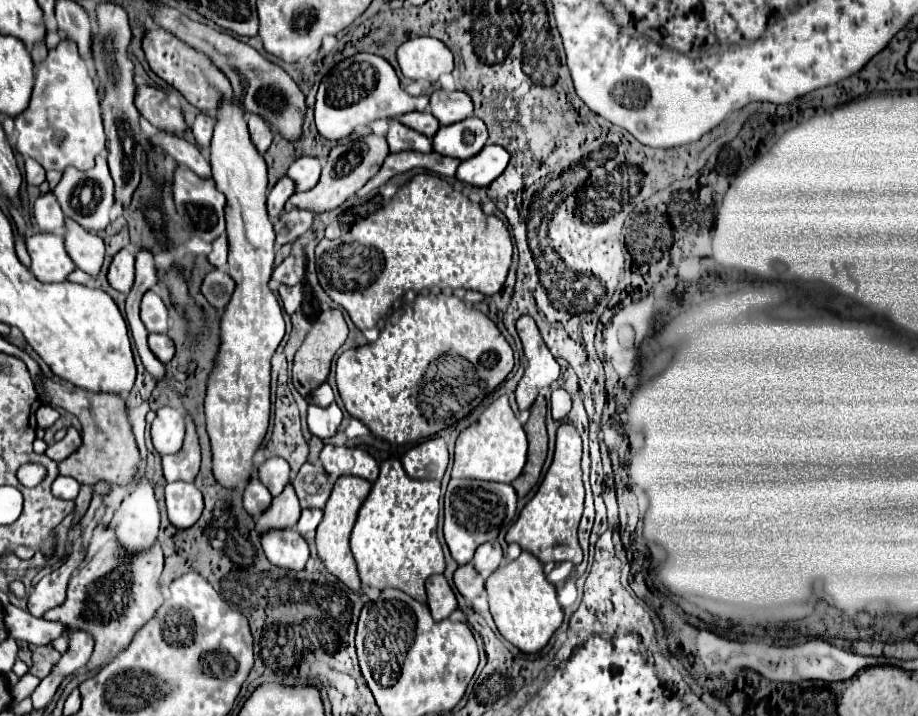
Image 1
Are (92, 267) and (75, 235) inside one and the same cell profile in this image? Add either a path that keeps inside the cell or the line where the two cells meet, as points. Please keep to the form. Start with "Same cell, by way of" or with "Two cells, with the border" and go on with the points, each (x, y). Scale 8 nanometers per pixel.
Same cell, by way of (79, 260)

